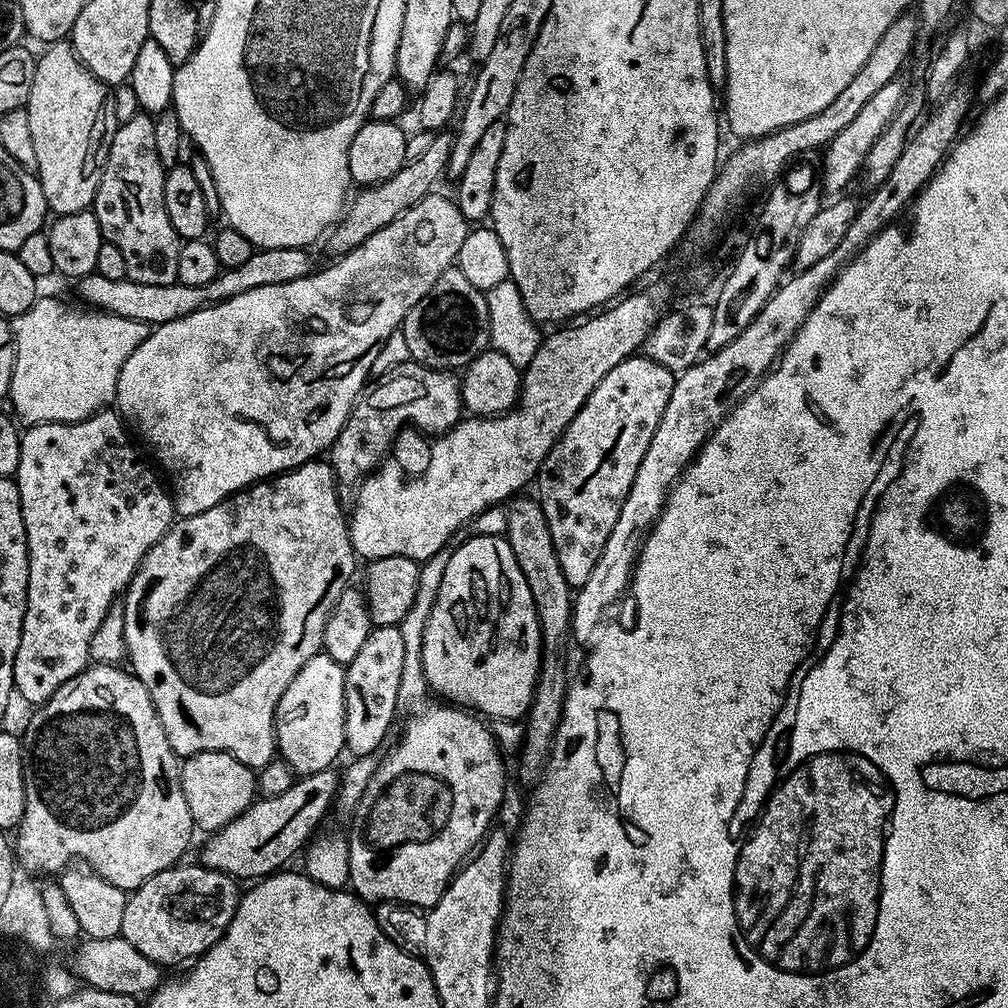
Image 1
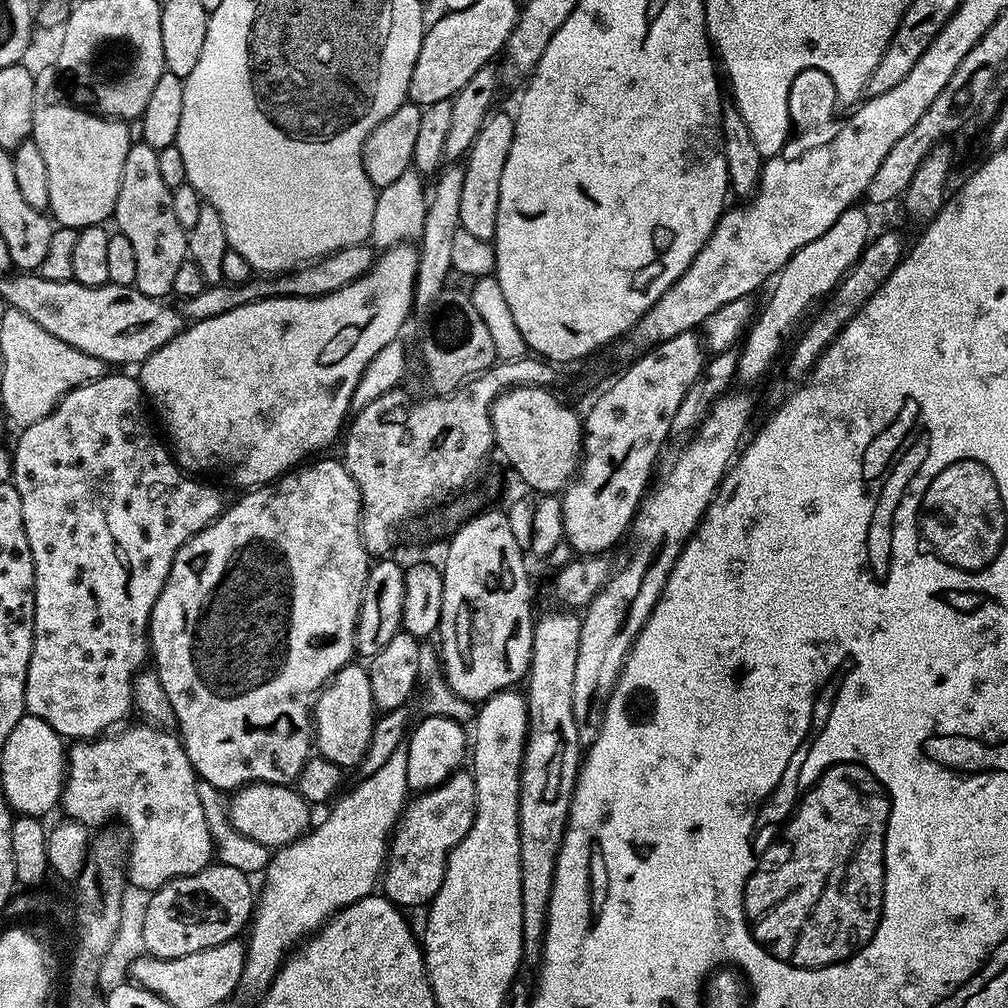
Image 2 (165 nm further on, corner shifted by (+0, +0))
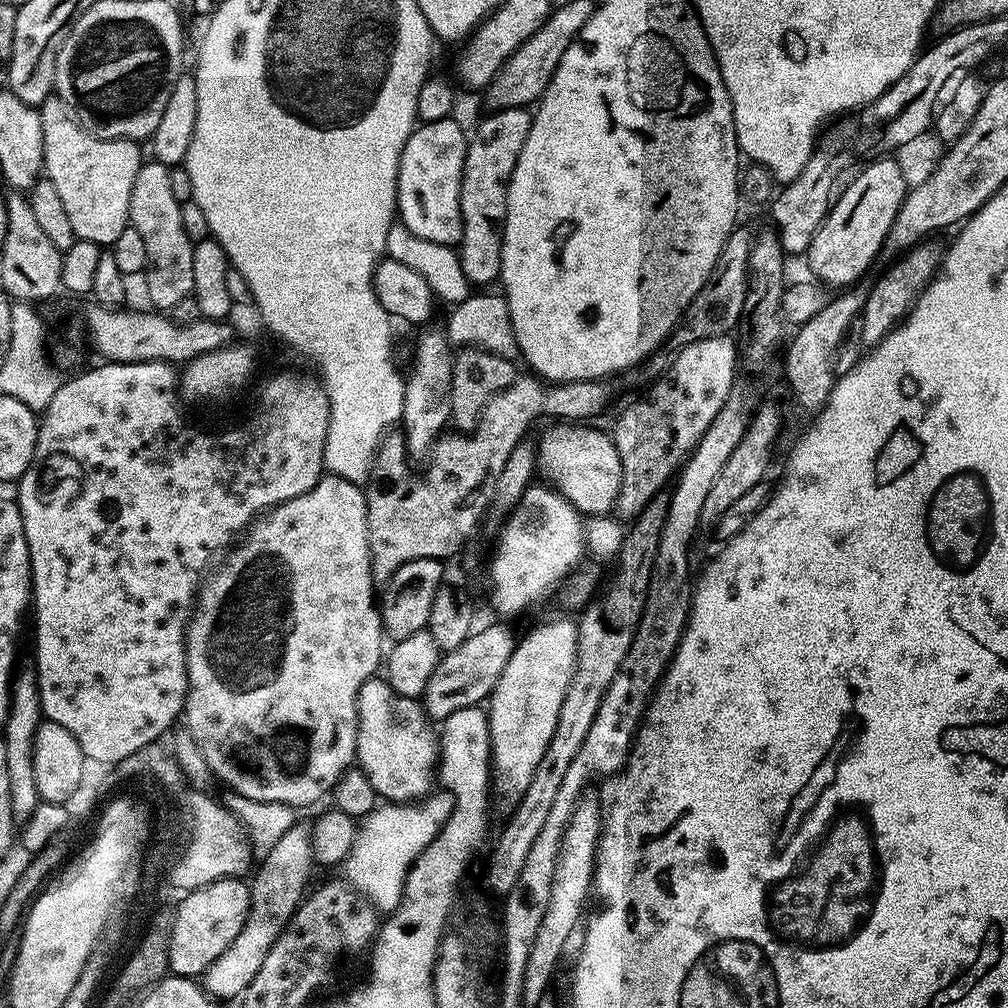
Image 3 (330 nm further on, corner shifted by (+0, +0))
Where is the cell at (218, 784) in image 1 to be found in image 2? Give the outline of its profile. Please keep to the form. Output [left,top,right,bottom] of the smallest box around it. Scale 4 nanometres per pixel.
[227,784,310,850]

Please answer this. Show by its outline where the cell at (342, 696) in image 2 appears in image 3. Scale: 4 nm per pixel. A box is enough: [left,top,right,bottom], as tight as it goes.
[355,679,438,802]

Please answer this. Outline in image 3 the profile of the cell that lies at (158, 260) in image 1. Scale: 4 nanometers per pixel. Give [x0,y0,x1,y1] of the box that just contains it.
[128,162,194,310]

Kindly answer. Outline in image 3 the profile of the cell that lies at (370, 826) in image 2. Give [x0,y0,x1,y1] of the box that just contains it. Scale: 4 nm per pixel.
[343,790,454,914]

